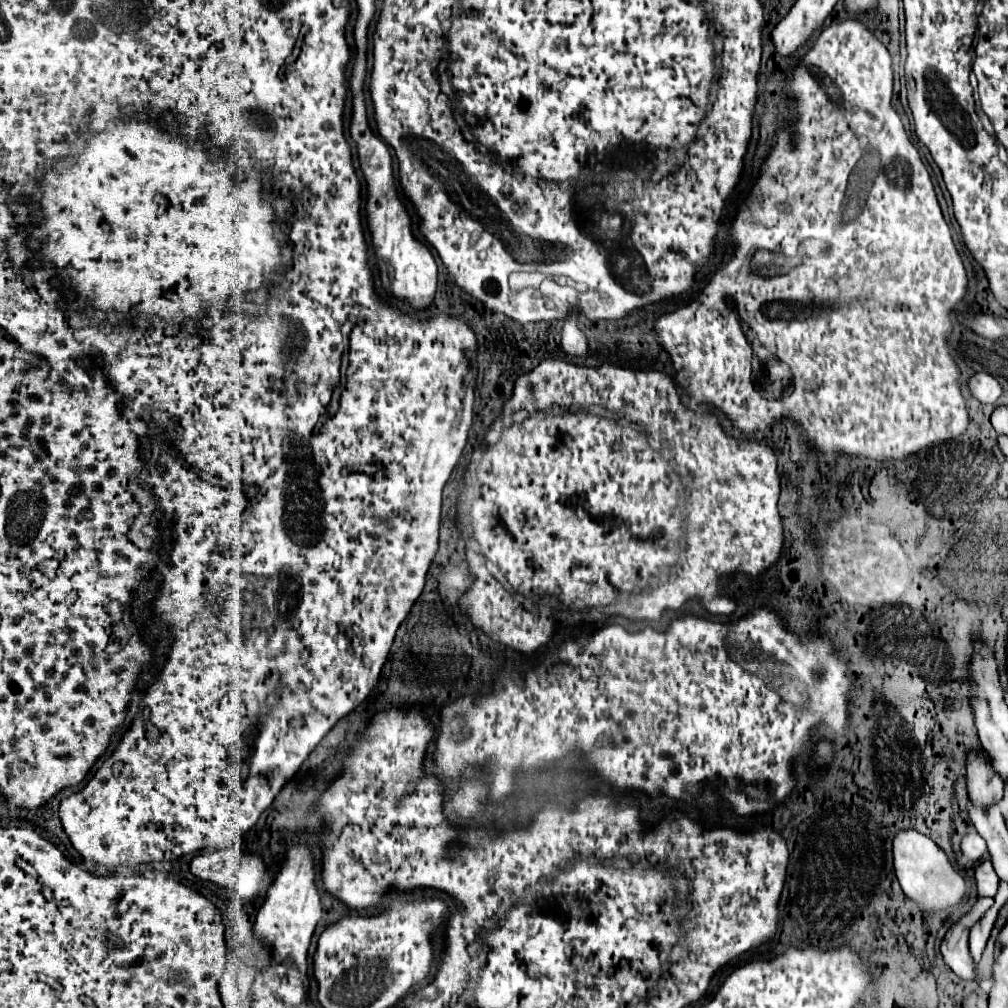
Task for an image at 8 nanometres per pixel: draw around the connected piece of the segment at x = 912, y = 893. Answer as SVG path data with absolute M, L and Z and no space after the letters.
M913 829L901 831L893 841L893 859L895 875L901 883L903 893L921 909L921 913L939 913L951 909L963 903L963 899L967 897L965 877L953 867L947 853L927 835L921 835Z

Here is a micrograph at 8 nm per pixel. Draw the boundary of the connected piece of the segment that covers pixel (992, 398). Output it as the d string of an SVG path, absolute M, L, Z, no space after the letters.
M975 373L969 379L969 389L973 393L973 397L977 397L981 403L995 403L999 399L999 395L1003 393L999 381L991 375L991 373Z

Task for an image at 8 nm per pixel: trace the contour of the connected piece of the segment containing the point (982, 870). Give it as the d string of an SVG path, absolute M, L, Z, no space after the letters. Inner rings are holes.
M981 861L977 865L975 879L977 879L977 893L979 893L979 897L995 897L997 895L999 877L995 875L995 869L993 869L991 861Z

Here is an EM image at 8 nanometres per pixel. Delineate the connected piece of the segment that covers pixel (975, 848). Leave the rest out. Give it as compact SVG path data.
M971 831L969 835L965 835L963 837L963 841L961 841L961 851L963 851L963 855L967 857L967 859L971 859L971 861L981 861L983 859L983 855L987 853L987 843L975 833L975 831Z

